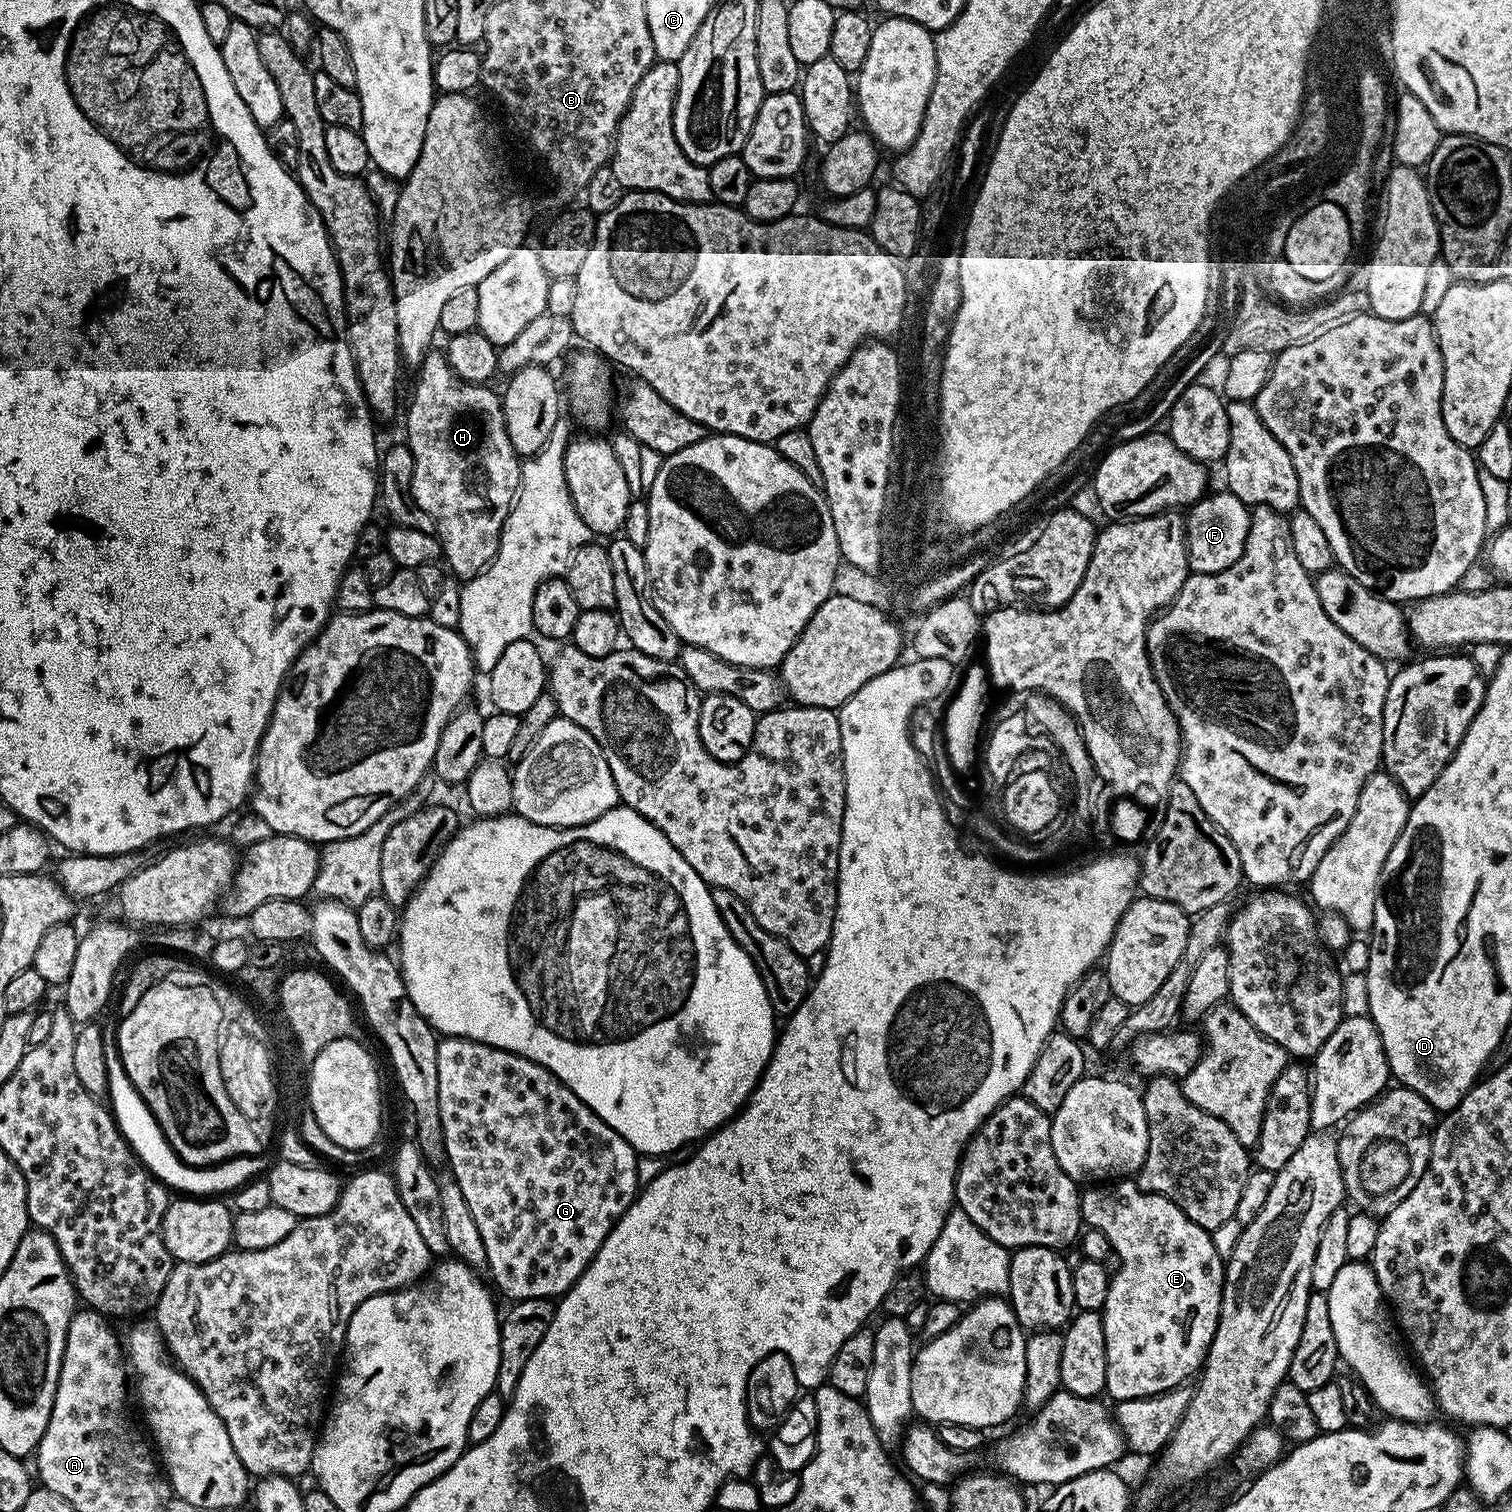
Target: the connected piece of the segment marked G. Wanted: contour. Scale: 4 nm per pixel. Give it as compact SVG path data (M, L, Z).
M461 1036L443 1037L437 1043L436 1049L438 1050L438 1110L444 1135L446 1164L452 1167L451 1179L455 1180L456 1185L462 1190L462 1198L466 1198L466 1206L470 1206L470 1214L474 1214L478 1234L482 1234L488 1259L487 1271L492 1271L497 1286L506 1295L512 1296L513 1301L547 1300L563 1296L571 1288L572 1283L588 1269L589 1262L598 1254L610 1230L638 1195L636 1149L631 1148L610 1126L606 1126L606 1122L602 1122L602 1118L598 1118L598 1114L594 1114L590 1106L582 1103L554 1073L540 1064L501 1048L464 1040Z

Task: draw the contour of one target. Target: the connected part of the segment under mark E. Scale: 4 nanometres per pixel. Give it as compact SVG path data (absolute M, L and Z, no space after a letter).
M1121 1178L1115 1182L1100 1182L1095 1186L1088 1186L1080 1194L1080 1218L1087 1227L1102 1230L1110 1242L1112 1250L1121 1258L1121 1269L1110 1277L1106 1302L1102 1309L1104 1317L1104 1337L1106 1338L1106 1382L1104 1383L1107 1395L1112 1395L1113 1401L1129 1400L1130 1398L1146 1398L1168 1392L1172 1388L1179 1388L1188 1379L1195 1377L1204 1367L1204 1359L1208 1356L1208 1348L1218 1326L1220 1317L1220 1303L1224 1297L1224 1270L1225 1261L1220 1260L1220 1252L1212 1241L1213 1233L1209 1229L1198 1226L1170 1198L1159 1196L1157 1192L1144 1192L1139 1183L1128 1178Z

